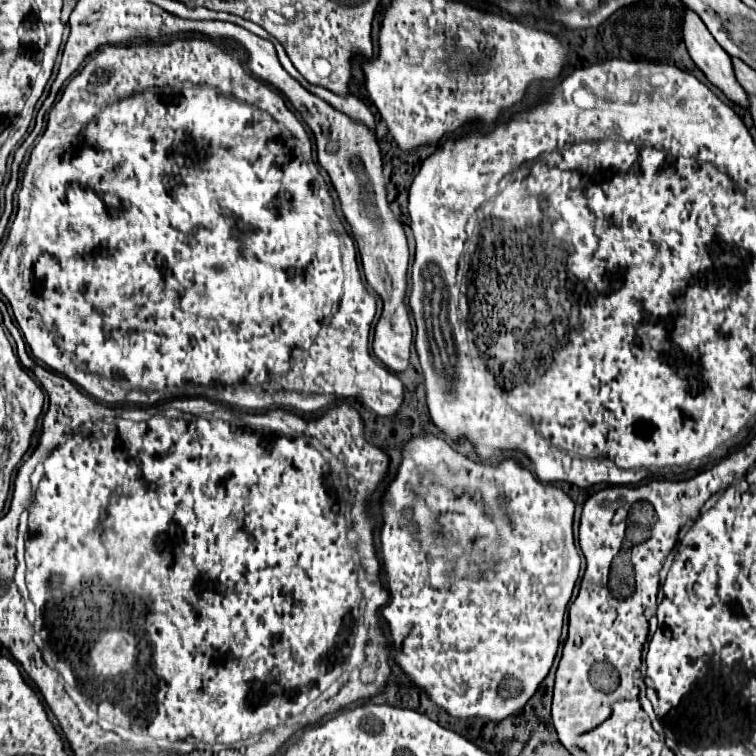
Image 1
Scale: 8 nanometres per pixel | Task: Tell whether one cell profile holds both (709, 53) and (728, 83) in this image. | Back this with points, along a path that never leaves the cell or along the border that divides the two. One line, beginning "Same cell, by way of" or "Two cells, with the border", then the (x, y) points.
Same cell, by way of (724, 82)

